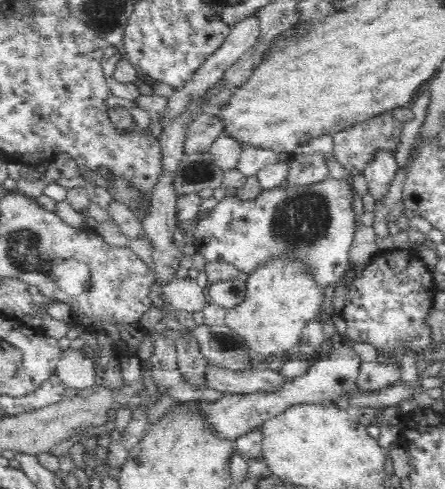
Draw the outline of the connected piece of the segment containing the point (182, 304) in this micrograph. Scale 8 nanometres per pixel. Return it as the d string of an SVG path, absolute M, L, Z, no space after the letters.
M176 278L164 287L165 297L174 306L176 311L188 313L203 312L205 305L204 290L196 280L188 278Z

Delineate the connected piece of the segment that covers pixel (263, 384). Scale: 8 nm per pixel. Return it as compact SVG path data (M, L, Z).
M208 366L203 376L203 386L222 394L246 394L258 391L275 391L285 377L269 368L233 370Z

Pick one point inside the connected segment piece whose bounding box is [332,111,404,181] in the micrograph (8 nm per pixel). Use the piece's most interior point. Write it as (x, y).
(355, 147)

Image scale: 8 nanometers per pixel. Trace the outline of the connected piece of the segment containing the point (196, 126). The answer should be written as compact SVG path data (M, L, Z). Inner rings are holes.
M214 111L200 114L189 124L186 140L183 144L183 153L186 156L192 156L192 154L209 152L211 144L222 132L221 120Z

